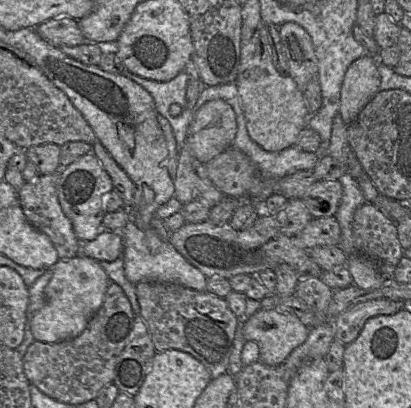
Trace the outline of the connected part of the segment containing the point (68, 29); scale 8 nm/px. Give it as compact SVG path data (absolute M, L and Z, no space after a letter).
M71 17L50 19L39 24L35 30L43 40L58 48L64 45L77 46L87 42L78 21Z

